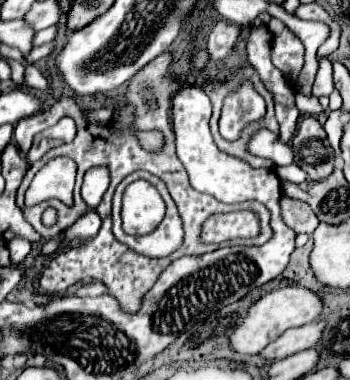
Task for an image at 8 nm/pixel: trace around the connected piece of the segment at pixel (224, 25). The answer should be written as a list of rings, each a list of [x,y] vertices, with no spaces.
[[[212,22],[212,28],[210,28],[210,34],[208,34],[208,54],[212,60],[224,60],[228,58],[240,36],[244,34],[244,28],[242,26],[236,26],[236,24],[230,24],[230,22]]]

